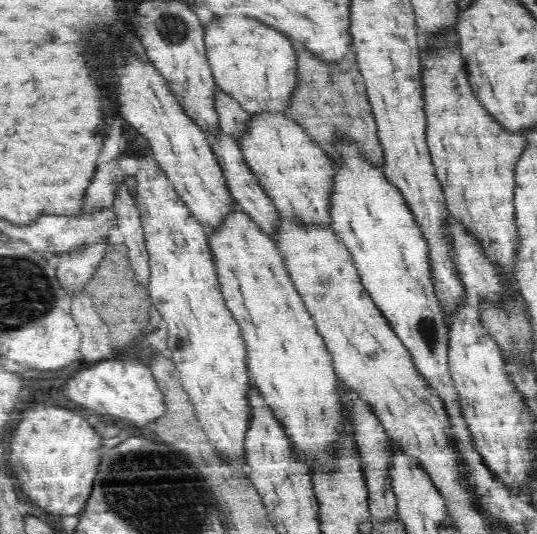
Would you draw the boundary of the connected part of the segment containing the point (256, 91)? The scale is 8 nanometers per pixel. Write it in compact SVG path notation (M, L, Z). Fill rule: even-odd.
M219 18L205 26L207 57L219 89L253 116L286 114L298 86L297 55L292 42L251 18Z

